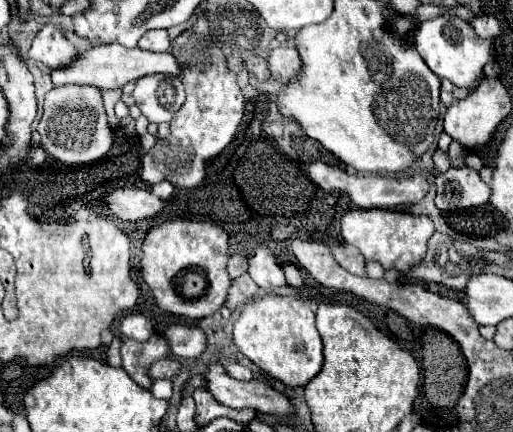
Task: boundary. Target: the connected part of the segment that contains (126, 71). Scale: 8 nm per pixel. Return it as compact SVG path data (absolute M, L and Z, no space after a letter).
M111 44L111 46L95 46L89 52L85 52L83 56L79 56L71 66L67 66L65 70L57 70L51 72L51 80L53 86L61 86L61 84L87 84L87 86L97 86L97 88L121 88L127 82L135 82L143 76L149 74L175 74L181 76L181 68L179 62L175 60L175 56L171 52L147 52L141 48L123 48L119 44Z

